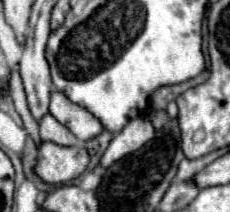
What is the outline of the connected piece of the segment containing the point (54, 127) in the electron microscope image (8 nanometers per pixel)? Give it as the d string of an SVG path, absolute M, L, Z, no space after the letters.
M47 114L39 122L39 136L43 142L49 140L49 142L55 142L59 146L75 146L75 142L77 142L73 132L69 132L69 128L65 128L61 122L57 122L51 114Z

